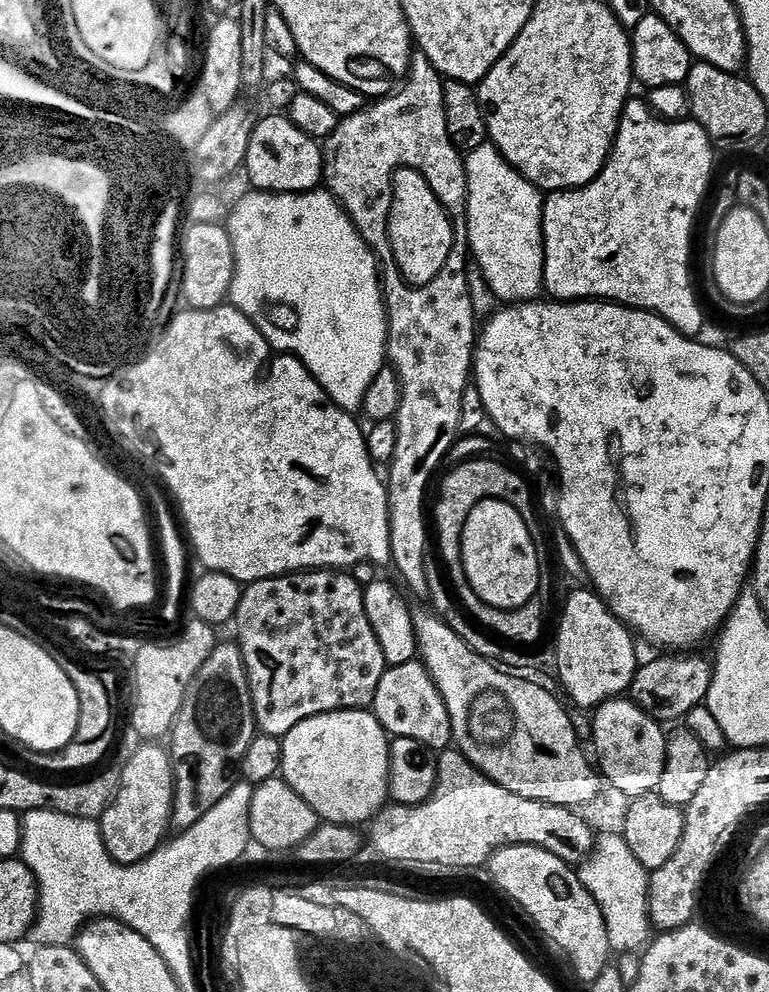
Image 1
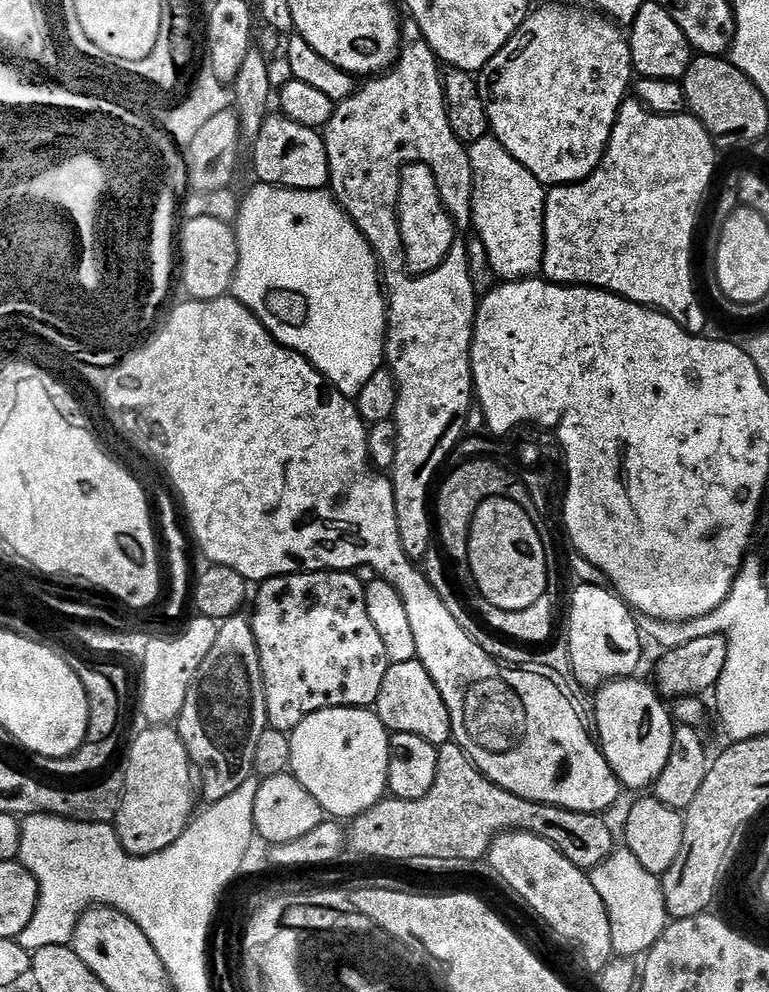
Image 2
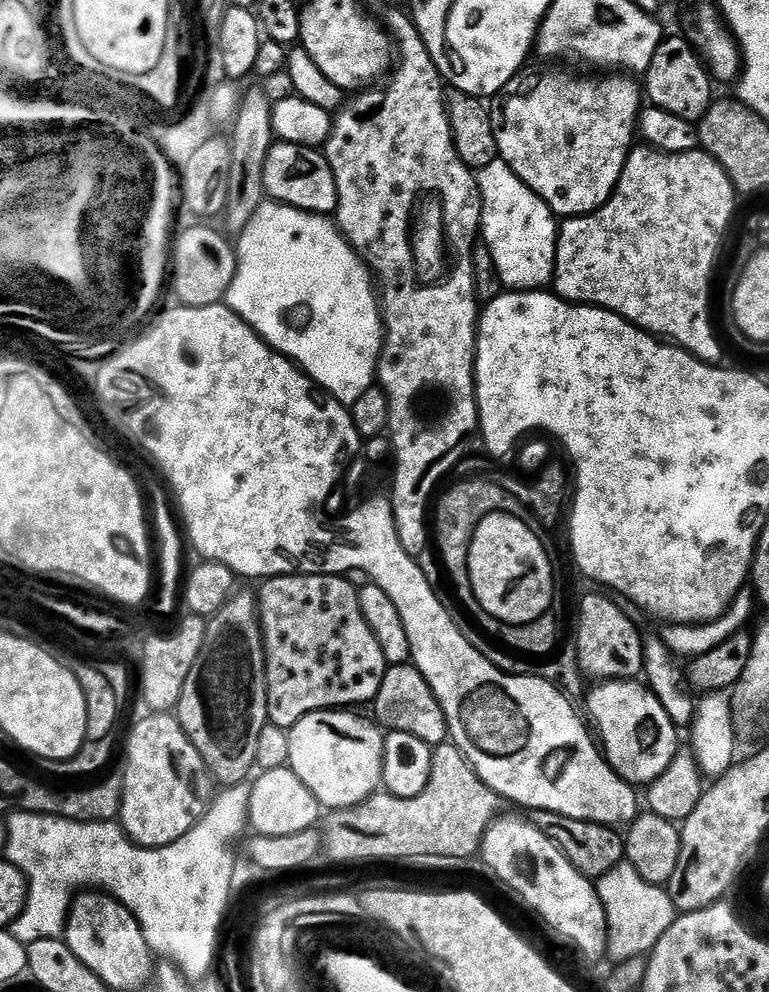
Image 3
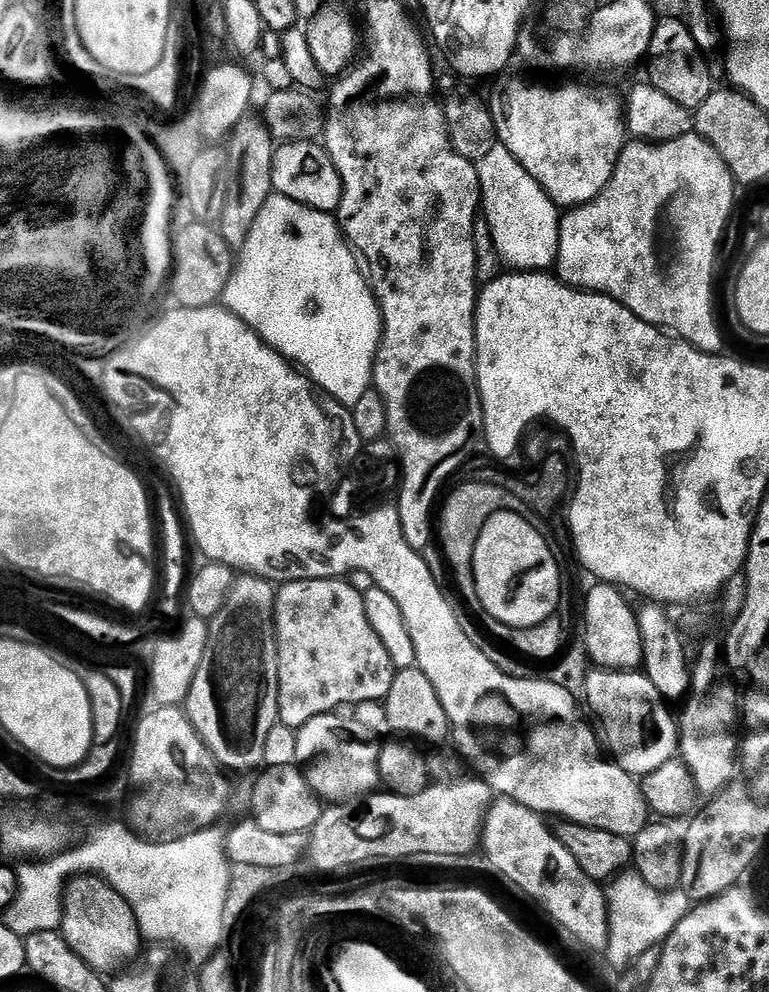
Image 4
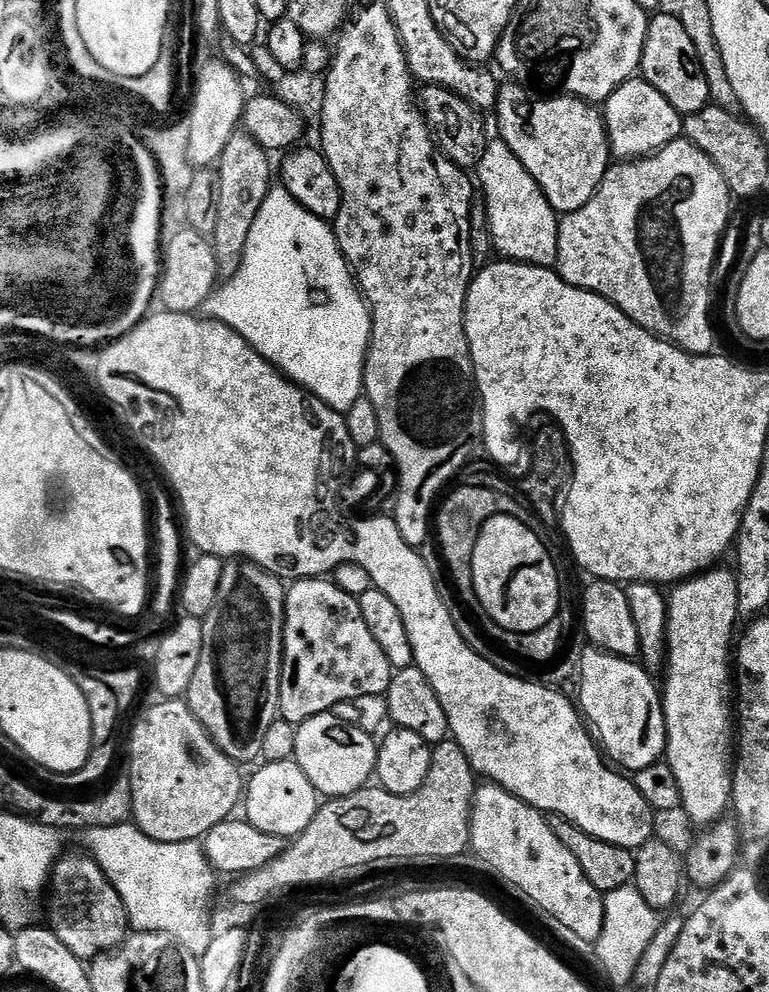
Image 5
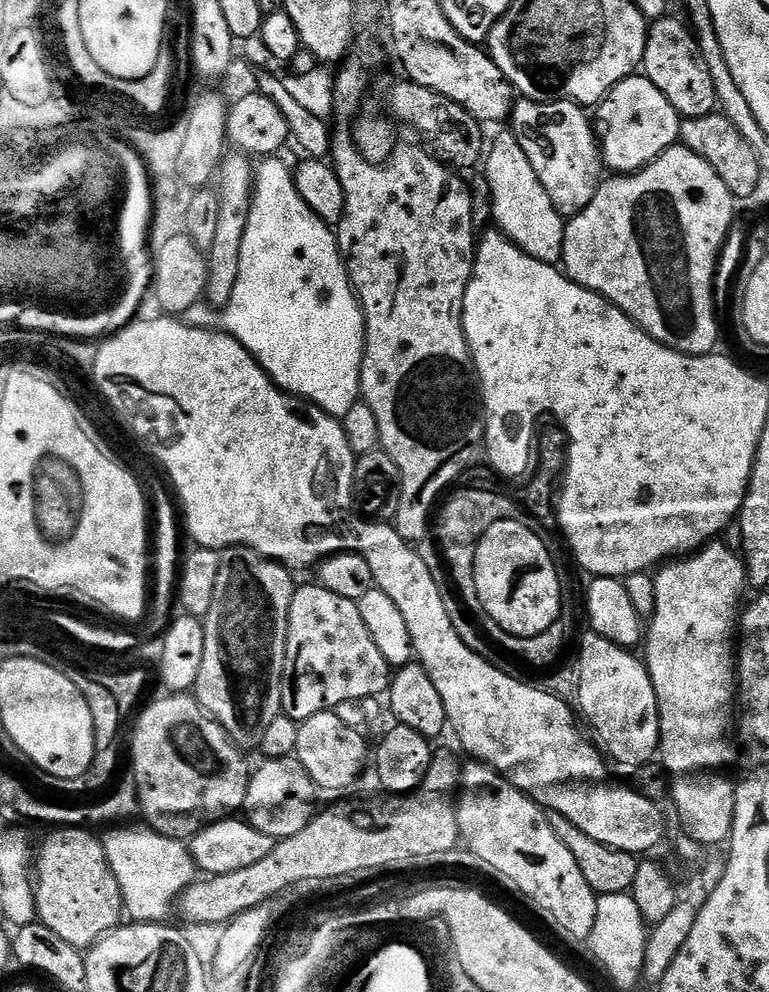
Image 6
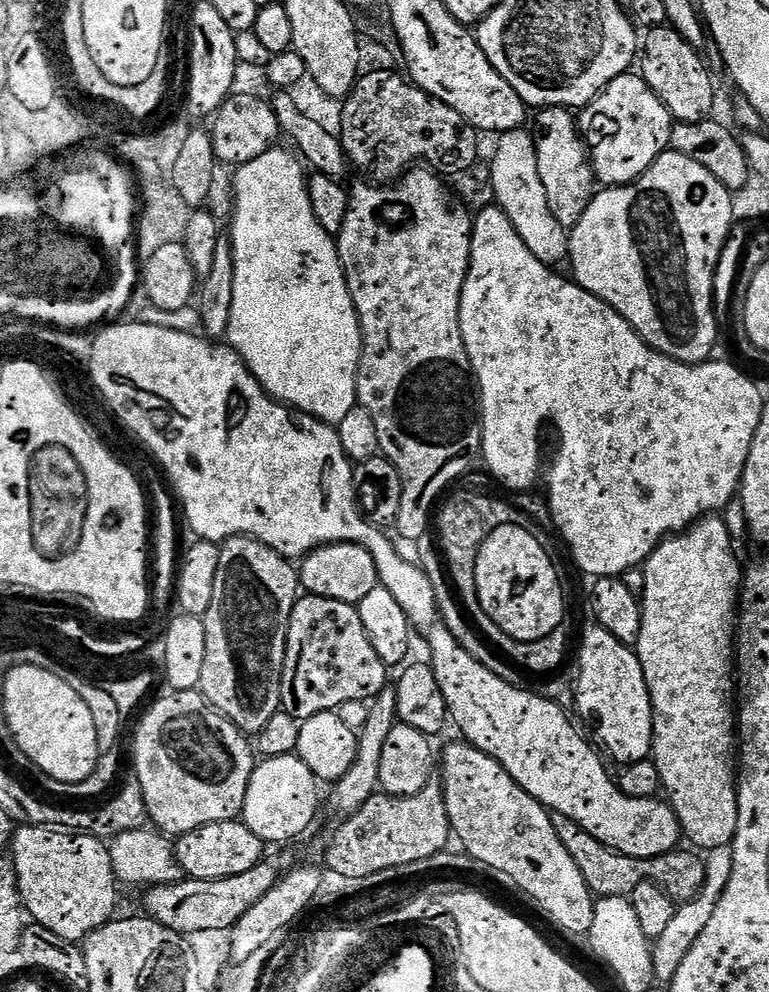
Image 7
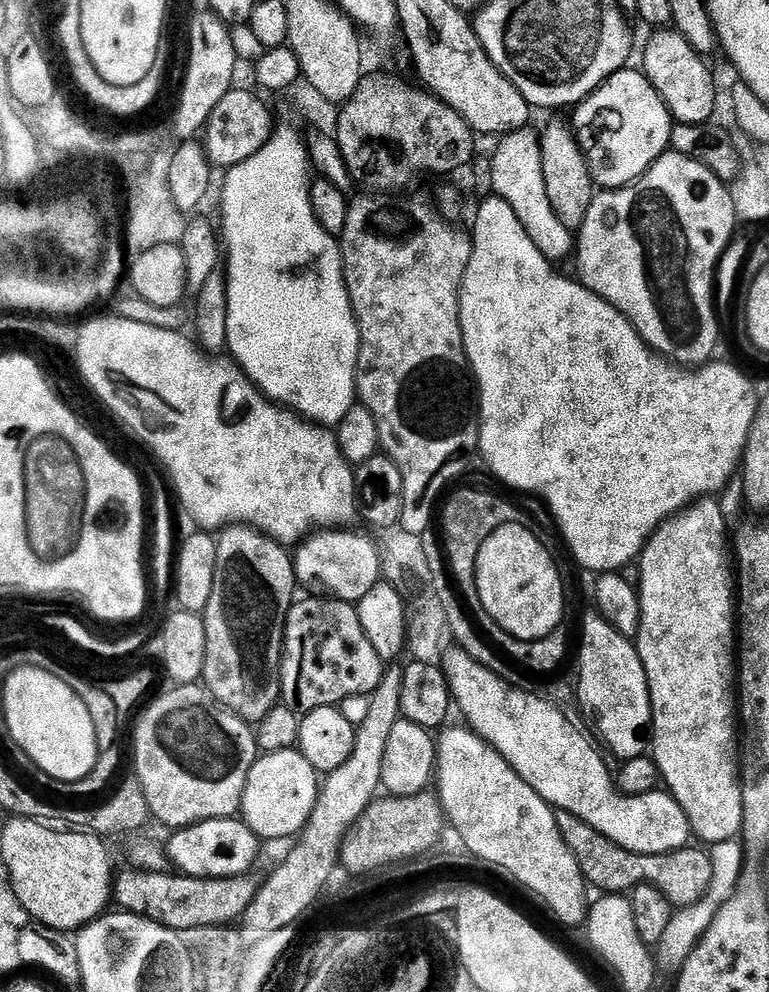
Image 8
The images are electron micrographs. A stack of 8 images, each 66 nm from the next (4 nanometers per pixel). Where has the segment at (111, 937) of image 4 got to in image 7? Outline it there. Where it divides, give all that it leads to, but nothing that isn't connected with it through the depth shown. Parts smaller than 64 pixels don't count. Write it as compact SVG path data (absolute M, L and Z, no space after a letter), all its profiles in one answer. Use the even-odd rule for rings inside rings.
M20 826L15 829L10 845L12 870L16 874L16 885L20 901L35 923L46 930L54 930L58 938L73 942L83 941L92 932L113 919L116 908L116 871L112 868L109 845L96 835L77 834L75 831L57 830L47 826Z

